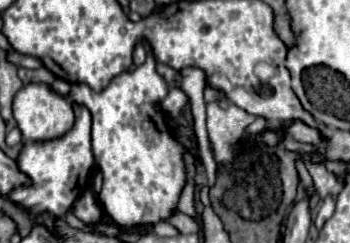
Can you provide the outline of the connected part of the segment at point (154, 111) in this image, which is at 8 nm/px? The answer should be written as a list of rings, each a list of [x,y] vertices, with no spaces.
[[[148,50],[146,62],[138,66],[134,72],[122,72],[116,76],[106,90],[100,94],[88,88],[86,84],[72,84],[72,100],[84,104],[90,114],[92,114],[92,152],[96,158],[96,164],[102,170],[104,176],[104,186],[102,192],[98,194],[98,202],[104,208],[104,214],[118,226],[148,226],[156,224],[160,220],[166,220],[178,204],[184,180],[186,180],[186,168],[184,168],[184,146],[176,142],[176,138],[170,134],[164,114],[160,110],[160,102],[166,96],[168,82],[158,76],[156,68],[156,58],[152,50]]]

